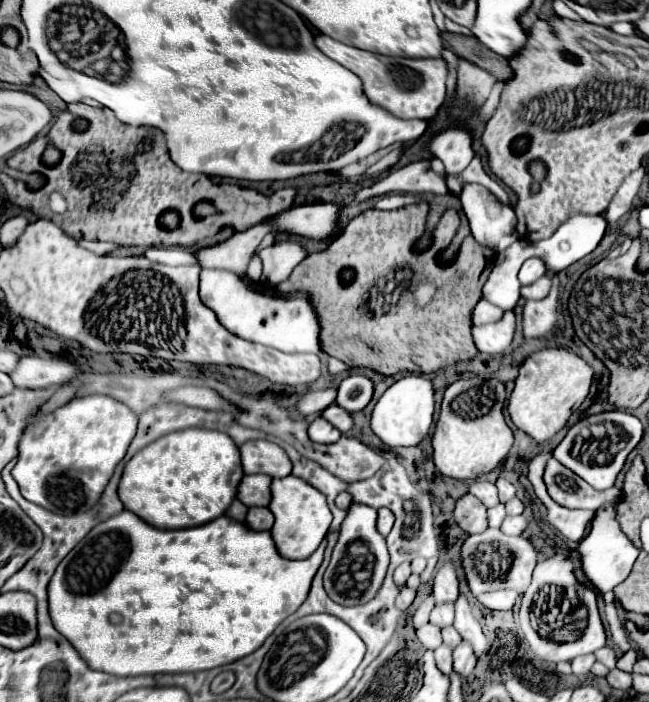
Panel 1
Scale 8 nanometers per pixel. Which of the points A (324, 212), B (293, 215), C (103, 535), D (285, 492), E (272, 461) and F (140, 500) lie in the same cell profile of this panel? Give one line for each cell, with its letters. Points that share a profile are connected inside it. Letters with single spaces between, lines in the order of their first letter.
A B
C
D
E
F

